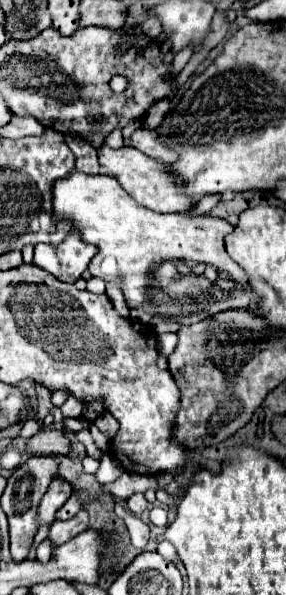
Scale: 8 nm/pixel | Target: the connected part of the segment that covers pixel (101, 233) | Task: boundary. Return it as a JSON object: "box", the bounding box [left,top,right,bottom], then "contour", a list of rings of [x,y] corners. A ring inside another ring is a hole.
{"box":[53,171,247,309],"contour":[[[73,171],[73,175],[69,175],[67,179],[55,183],[53,207],[55,207],[57,217],[69,219],[73,223],[73,227],[81,233],[83,241],[99,247],[95,261],[91,261],[91,277],[99,277],[105,283],[111,283],[111,281],[119,283],[125,293],[125,301],[127,301],[129,309],[141,307],[143,303],[147,303],[149,277],[159,269],[159,265],[163,261],[185,261],[191,265],[197,265],[197,263],[213,265],[219,273],[231,275],[231,279],[243,279],[243,283],[247,283],[245,271],[227,255],[227,251],[223,247],[223,237],[233,231],[231,223],[225,219],[209,217],[209,215],[191,217],[191,215],[179,215],[179,213],[169,213],[169,215],[155,213],[155,211],[139,205],[135,199],[131,199],[131,195],[127,195],[127,191],[123,191],[123,187],[119,185],[119,181],[115,177],[83,175],[79,171]]]}

